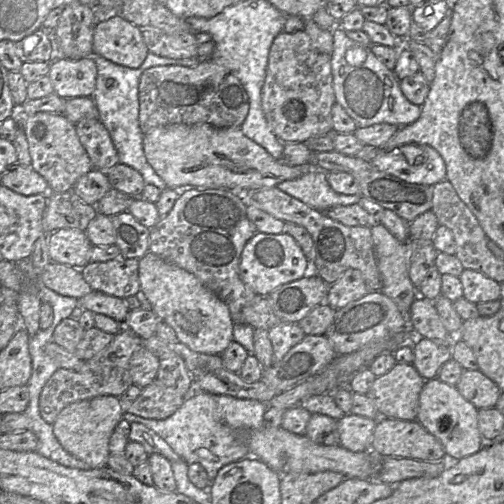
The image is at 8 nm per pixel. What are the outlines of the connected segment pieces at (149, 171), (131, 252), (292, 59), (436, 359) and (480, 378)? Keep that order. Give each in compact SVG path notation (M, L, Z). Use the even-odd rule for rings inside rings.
M150 52L142 65L137 69L117 65L98 55L91 57L95 60L97 67L96 88L93 94L93 101L99 111L99 119L108 130L117 150L119 163L137 170L142 175L145 185L154 185L163 192L167 189L167 185L148 163L143 150L144 134L139 125L139 81L142 73L151 67L186 65L178 62L177 59L157 56Z
M129 212L111 217L116 243L124 258L140 260L149 251L150 229Z
M302 30L280 32L273 40L261 91L264 116L282 143L304 142L333 130L331 108L336 103L331 55L319 52Z
M416 338L412 345L413 366L425 379L437 378L442 365L452 358L451 344L439 343L427 338Z
M464 369L455 386L459 393L478 410L495 407L502 394L498 385L479 369Z

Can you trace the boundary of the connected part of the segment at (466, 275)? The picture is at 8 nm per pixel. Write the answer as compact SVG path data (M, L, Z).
M465 269L459 275L463 287L463 298L473 303L483 303L501 299L501 283L481 272Z

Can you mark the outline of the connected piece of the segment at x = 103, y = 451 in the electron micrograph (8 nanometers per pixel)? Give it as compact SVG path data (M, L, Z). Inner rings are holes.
M98 396L74 402L59 413L52 424L53 432L62 447L74 457L84 461L90 469L104 467L110 455L110 437L123 414L120 400L115 396Z

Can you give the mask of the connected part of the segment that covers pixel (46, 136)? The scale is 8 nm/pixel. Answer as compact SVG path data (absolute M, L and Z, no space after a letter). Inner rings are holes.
M38 112L27 117L19 116L19 122L27 139L31 168L46 180L50 193L71 192L77 180L92 170L92 162L77 137L75 124L67 120L64 115Z

